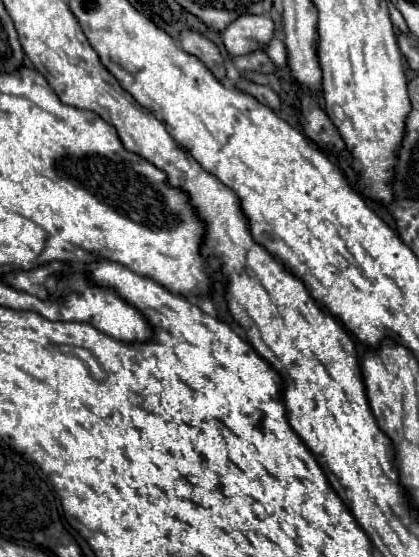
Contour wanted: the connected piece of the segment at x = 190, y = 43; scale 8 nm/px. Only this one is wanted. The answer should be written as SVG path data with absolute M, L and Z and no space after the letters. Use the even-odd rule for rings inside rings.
M182 32L180 34L180 46L184 52L196 56L202 64L206 64L206 68L218 78L224 80L226 78L226 68L224 68L224 56L220 54L220 50L216 48L214 42L210 42L208 38L200 36L198 32Z

